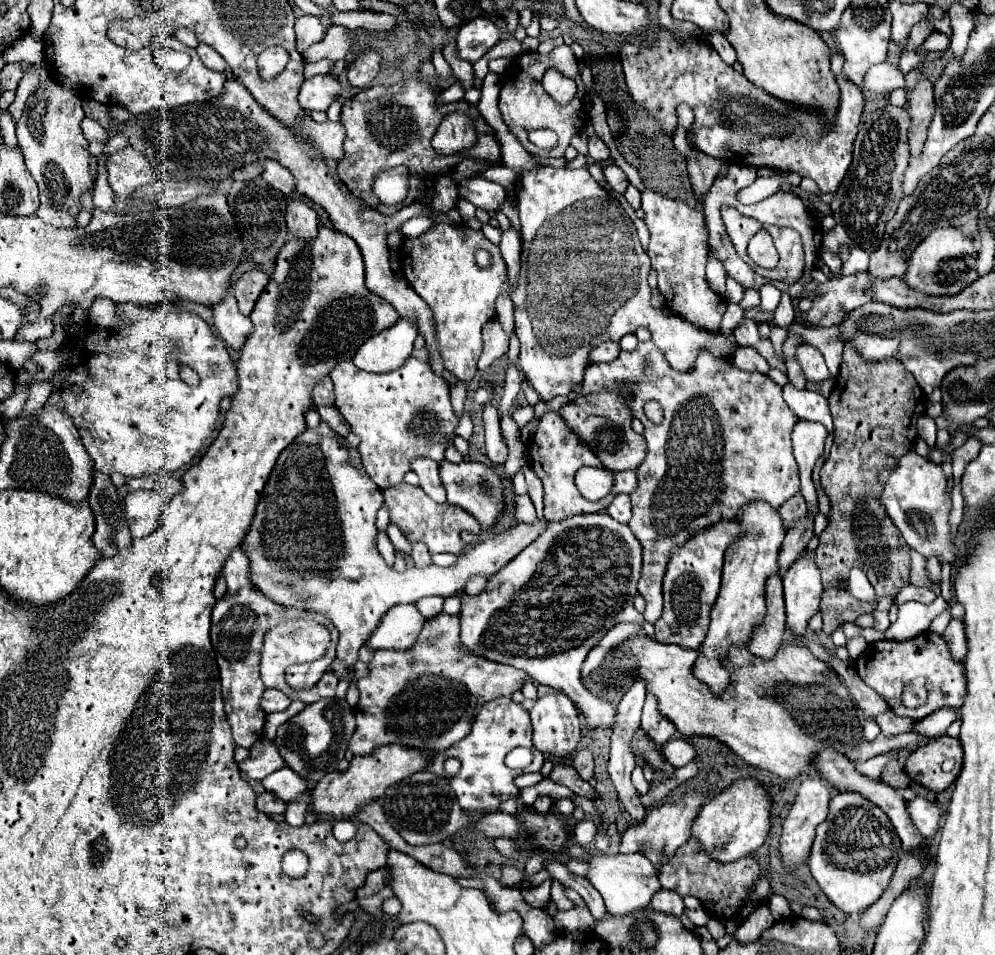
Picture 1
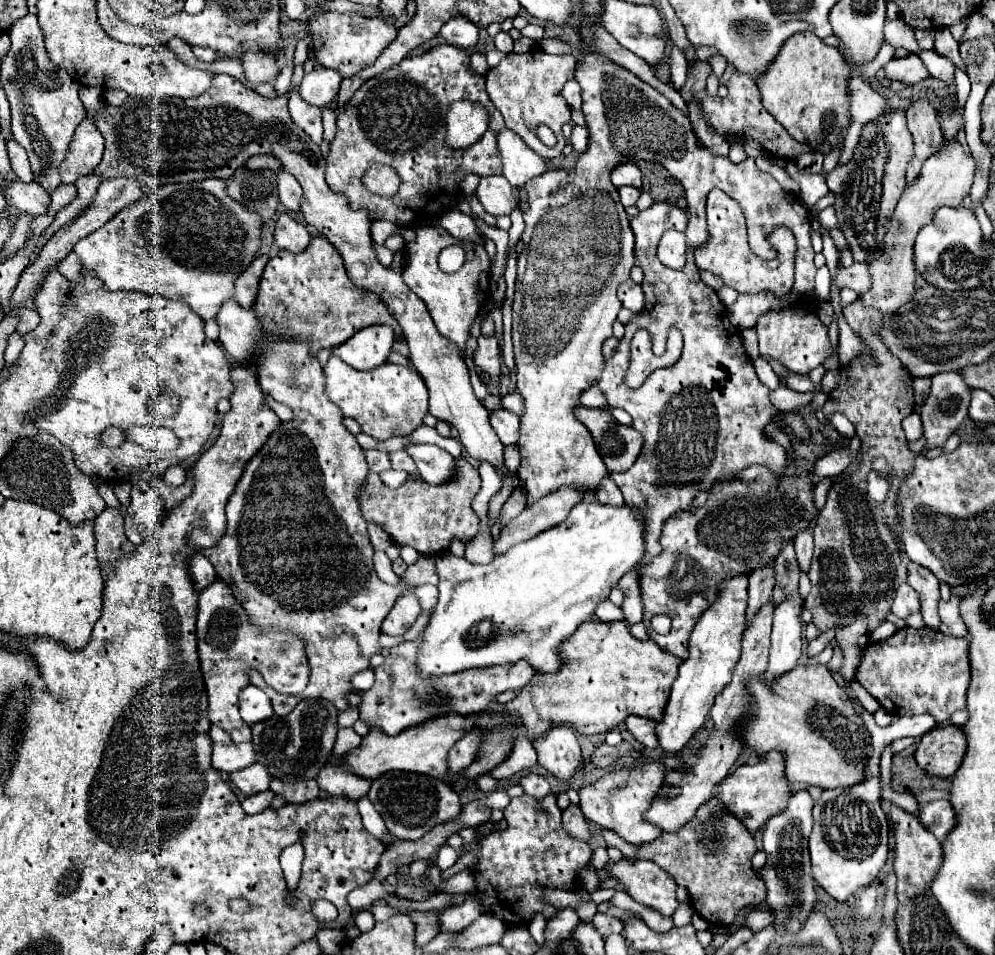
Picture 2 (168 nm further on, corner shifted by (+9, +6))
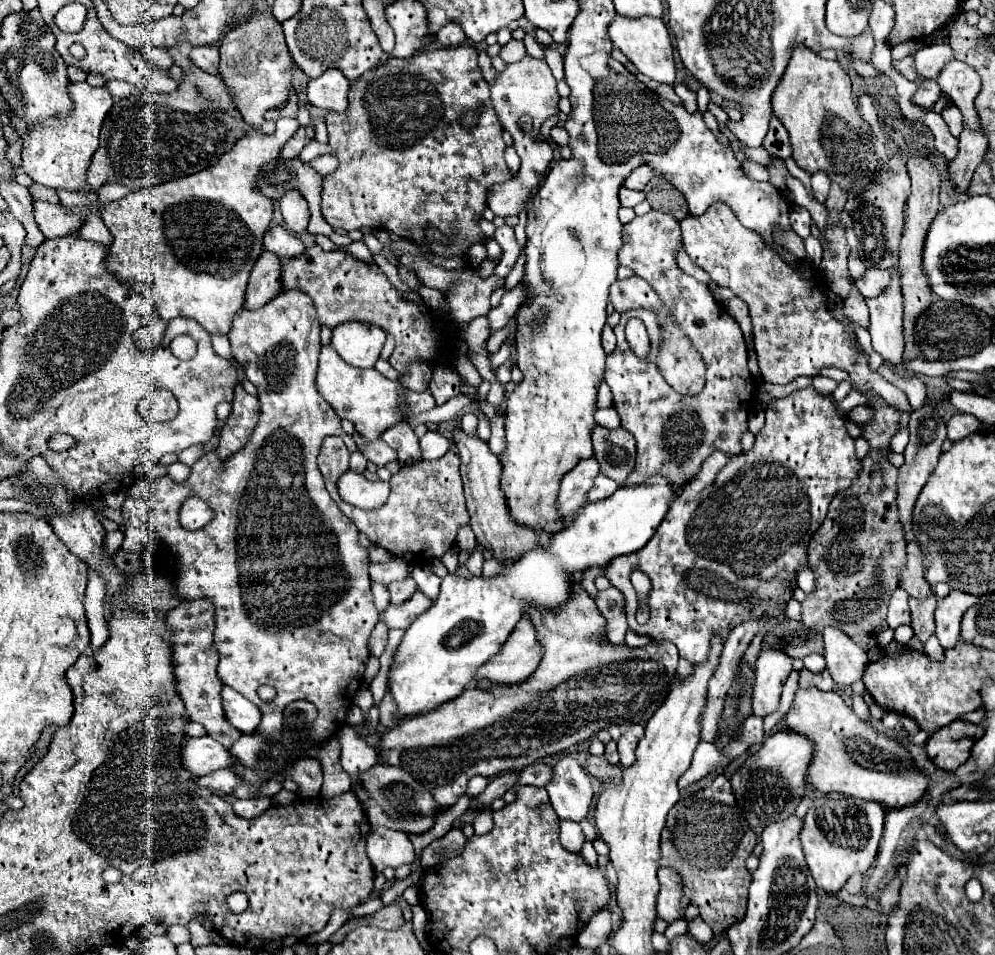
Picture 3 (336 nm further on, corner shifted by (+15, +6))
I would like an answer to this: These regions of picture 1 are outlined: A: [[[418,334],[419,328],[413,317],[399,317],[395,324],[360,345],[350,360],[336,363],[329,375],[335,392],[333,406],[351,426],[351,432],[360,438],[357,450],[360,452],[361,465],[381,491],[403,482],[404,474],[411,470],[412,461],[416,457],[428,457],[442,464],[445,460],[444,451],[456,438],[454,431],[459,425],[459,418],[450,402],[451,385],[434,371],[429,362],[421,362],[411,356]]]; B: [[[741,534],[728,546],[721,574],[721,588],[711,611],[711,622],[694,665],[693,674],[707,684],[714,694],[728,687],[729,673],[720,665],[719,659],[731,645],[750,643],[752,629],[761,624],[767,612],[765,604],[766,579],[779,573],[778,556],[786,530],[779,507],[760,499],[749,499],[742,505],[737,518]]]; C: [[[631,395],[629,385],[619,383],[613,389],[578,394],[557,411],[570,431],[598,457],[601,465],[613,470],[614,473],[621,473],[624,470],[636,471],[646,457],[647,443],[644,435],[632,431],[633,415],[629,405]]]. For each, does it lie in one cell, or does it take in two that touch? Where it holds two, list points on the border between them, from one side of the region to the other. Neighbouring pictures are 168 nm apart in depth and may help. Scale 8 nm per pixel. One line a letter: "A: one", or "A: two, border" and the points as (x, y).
A: two, border (410, 356), (395, 369), (384, 372), (371, 372), (361, 369), (349, 360)
B: one
C: one

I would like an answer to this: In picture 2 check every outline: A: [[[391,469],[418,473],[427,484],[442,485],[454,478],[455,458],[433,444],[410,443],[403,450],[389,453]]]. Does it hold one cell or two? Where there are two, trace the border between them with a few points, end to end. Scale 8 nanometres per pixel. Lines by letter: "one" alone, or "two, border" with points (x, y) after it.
A: two, border (403, 449), (410, 456), (417, 472)

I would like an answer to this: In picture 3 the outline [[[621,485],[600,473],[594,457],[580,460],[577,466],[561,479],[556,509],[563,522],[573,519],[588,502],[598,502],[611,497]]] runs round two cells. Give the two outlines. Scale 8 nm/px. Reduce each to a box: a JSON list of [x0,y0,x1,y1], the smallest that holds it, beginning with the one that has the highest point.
[[556,457,600,522],[588,473,621,502]]

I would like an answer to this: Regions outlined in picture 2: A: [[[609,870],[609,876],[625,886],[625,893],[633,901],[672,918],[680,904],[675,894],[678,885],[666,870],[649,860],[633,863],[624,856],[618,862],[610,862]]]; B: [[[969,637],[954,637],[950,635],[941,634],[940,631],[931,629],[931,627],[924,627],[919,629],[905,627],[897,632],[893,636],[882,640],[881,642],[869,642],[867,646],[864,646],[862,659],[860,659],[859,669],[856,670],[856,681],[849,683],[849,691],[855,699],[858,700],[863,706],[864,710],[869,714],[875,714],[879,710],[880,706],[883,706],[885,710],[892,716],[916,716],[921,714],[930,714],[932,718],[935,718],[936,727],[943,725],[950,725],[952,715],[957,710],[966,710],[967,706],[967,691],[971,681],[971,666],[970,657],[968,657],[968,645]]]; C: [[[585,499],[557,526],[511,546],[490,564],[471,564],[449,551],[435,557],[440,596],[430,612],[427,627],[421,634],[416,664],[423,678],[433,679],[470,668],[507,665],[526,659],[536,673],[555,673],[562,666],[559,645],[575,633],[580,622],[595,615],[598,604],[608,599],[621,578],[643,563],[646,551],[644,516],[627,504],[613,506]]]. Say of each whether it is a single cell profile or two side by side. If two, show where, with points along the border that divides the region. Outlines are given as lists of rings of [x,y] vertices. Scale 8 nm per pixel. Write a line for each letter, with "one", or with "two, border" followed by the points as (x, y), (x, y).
A: one
B: two, border (856, 680), (869, 692), (880, 705)
C: one

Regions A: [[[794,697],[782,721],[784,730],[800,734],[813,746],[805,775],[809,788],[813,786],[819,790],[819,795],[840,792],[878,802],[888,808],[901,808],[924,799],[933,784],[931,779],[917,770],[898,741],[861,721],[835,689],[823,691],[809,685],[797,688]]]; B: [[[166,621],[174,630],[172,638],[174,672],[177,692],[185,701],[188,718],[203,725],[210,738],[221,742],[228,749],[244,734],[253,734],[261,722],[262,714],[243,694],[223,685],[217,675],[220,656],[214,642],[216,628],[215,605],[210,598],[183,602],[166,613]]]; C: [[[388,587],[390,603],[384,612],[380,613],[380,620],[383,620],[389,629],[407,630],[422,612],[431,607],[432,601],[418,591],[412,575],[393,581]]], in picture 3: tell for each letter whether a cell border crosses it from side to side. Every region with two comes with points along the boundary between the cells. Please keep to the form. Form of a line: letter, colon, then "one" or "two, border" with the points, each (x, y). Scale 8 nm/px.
A: one
B: two, border (223, 685), (220, 696), (224, 715), (242, 734)
C: two, border (417, 591), (400, 603), (390, 603)

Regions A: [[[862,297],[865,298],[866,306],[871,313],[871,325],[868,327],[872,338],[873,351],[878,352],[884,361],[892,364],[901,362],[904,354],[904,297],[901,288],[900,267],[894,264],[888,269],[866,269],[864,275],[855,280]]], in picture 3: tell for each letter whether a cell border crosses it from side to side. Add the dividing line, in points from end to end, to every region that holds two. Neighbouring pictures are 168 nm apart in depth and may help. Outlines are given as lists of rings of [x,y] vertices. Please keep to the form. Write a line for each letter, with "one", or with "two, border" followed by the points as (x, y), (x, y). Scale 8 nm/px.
A: two, border (888, 269), (888, 283), (876, 296), (865, 299)

